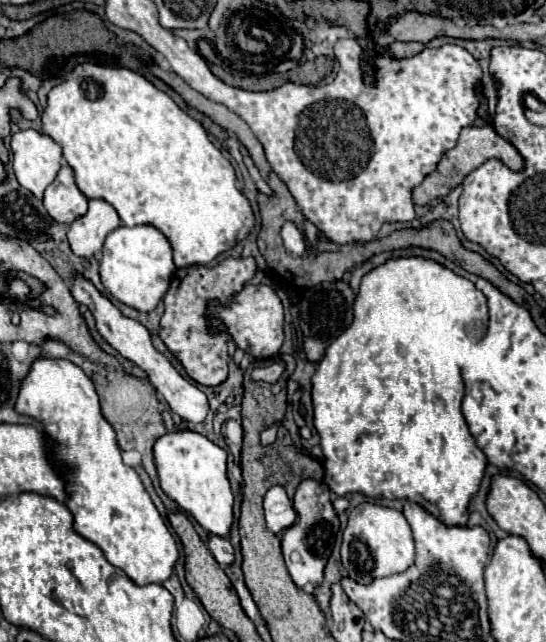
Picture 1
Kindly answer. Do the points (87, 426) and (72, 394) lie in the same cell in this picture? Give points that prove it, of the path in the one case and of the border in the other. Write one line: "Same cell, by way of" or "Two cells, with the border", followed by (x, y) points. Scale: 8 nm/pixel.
Same cell, by way of (89, 407)

